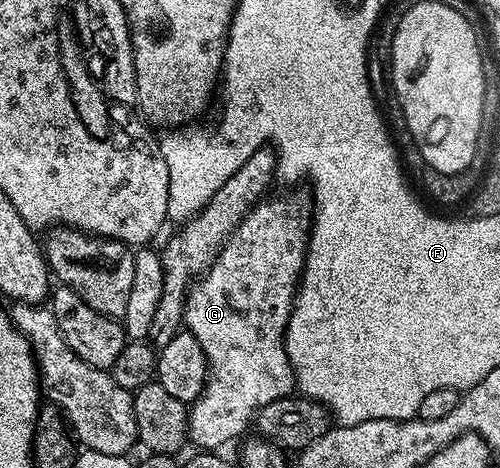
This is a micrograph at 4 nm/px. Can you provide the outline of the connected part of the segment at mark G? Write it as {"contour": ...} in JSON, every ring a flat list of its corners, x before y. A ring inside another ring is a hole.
{"contour":[[271,197,263,198,250,208,249,213,242,218,238,227,227,237,226,244,222,247,222,252,218,254,214,264,212,264,197,282,191,286,190,290,186,292,186,308,182,314,184,327,185,330,192,333,192,337,196,337,196,341,200,345,200,349,206,358,206,385,203,387,201,395,194,400,187,412,187,434,192,443,195,442,200,446,197,448,206,451,218,449,218,446,242,434,246,427,249,428,250,422,253,420,257,411,264,405,268,405,268,401,285,399,296,387,294,381,294,366,288,361,284,336,286,326,290,320,290,310,294,307,294,294,298,292,298,281,302,277,302,267,306,264,306,244,312,222,312,211,307,204,305,207,298,199,270,198]]}

